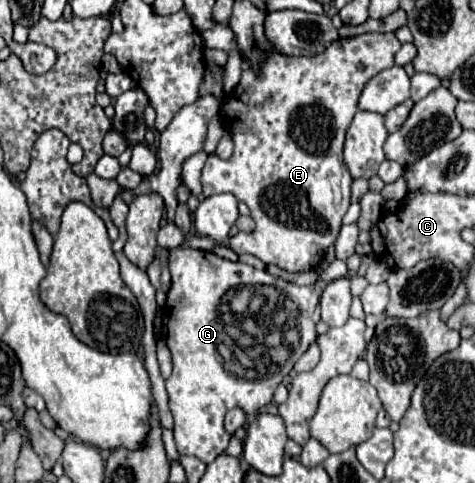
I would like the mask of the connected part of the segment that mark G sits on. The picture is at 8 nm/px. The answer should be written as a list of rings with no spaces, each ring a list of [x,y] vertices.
[[[189,247],[171,249],[169,271],[171,271],[171,289],[167,293],[167,303],[163,307],[161,321],[163,321],[163,339],[165,339],[165,343],[167,343],[167,347],[171,349],[171,355],[173,355],[173,373],[167,379],[167,393],[169,393],[169,399],[171,399],[171,413],[173,413],[173,419],[175,419],[175,425],[173,425],[175,443],[177,443],[179,455],[193,455],[193,457],[199,457],[201,461],[209,464],[222,454],[229,444],[229,434],[225,433],[225,429],[223,429],[225,413],[233,407],[241,407],[243,411],[247,411],[251,415],[259,413],[265,405],[269,405],[273,401],[277,385],[285,379],[285,375],[289,375],[295,361],[315,341],[317,333],[315,333],[315,323],[311,321],[311,315],[313,315],[313,311],[319,303],[319,295],[317,295],[315,287],[299,287],[295,283],[281,281],[279,277],[271,275],[269,271],[259,271],[259,269],[255,269],[251,265],[245,265],[245,263],[239,263],[239,261],[233,263],[233,261],[221,259],[211,251],[199,251],[199,249],[189,249]]]

